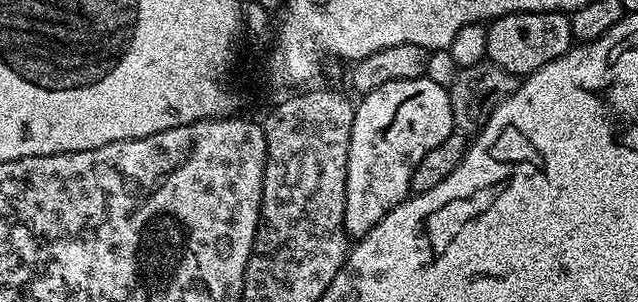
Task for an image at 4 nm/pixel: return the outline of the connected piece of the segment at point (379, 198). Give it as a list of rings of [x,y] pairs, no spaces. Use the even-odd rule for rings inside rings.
[[[425,76],[384,83],[384,87],[376,87],[376,91],[365,94],[357,102],[346,156],[348,167],[344,195],[344,229],[351,238],[365,237],[376,223],[380,223],[380,219],[384,219],[384,215],[388,215],[388,211],[411,196],[412,171],[416,171],[420,159],[424,159],[432,147],[440,147],[440,143],[444,143],[455,129],[447,86],[432,83]]]

